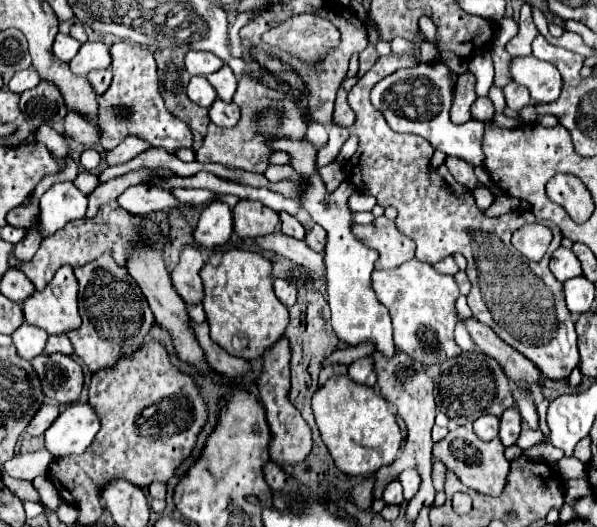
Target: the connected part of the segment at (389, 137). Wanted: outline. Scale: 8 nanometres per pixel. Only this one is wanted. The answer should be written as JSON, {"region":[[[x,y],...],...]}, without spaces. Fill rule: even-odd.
{"region":[[[412,54],[382,56],[348,92],[348,104],[356,112],[352,130],[360,142],[356,158],[348,160],[344,166],[346,176],[360,192],[376,196],[380,206],[394,206],[398,210],[396,228],[406,238],[414,240],[418,260],[434,264],[436,260],[442,260],[452,252],[464,254],[468,262],[466,276],[472,284],[468,306],[474,318],[490,326],[504,342],[532,360],[546,378],[568,378],[580,360],[576,330],[564,304],[562,286],[548,270],[548,262],[552,258],[552,252],[560,246],[562,234],[554,226],[550,254],[546,254],[540,262],[530,262],[514,246],[510,246],[508,236],[512,234],[512,230],[530,224],[528,210],[516,210],[500,218],[484,218],[474,204],[472,192],[458,184],[446,170],[446,166],[430,172],[430,158],[434,148],[428,144],[428,140],[410,134],[396,134],[392,128],[388,128],[384,116],[380,116],[380,112],[370,102],[370,90],[390,72],[408,68],[412,64],[418,64],[416,56]],[[504,294],[506,300],[512,300],[516,310],[502,310]]]}

